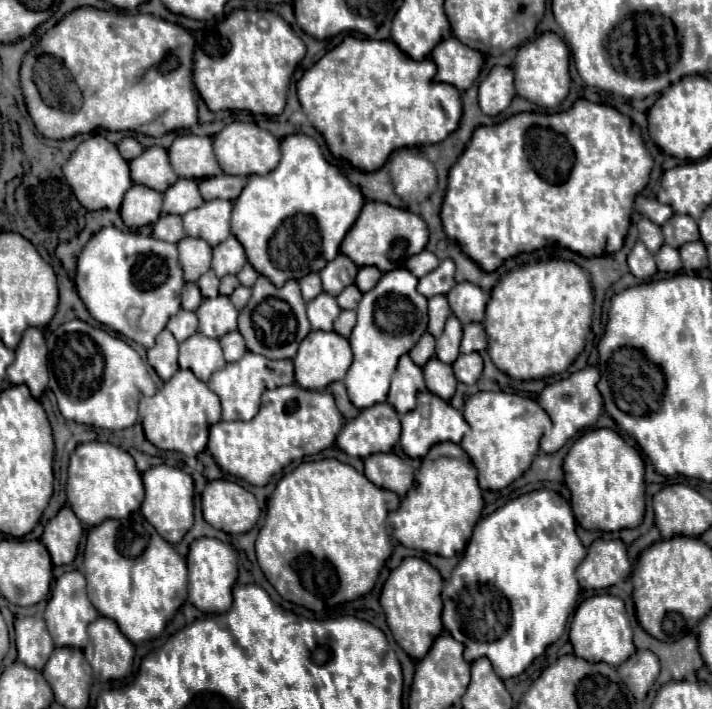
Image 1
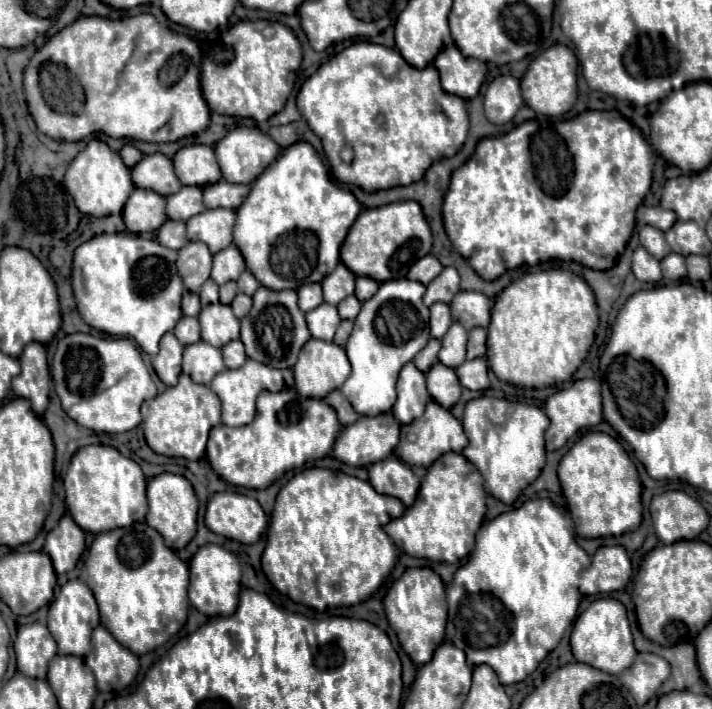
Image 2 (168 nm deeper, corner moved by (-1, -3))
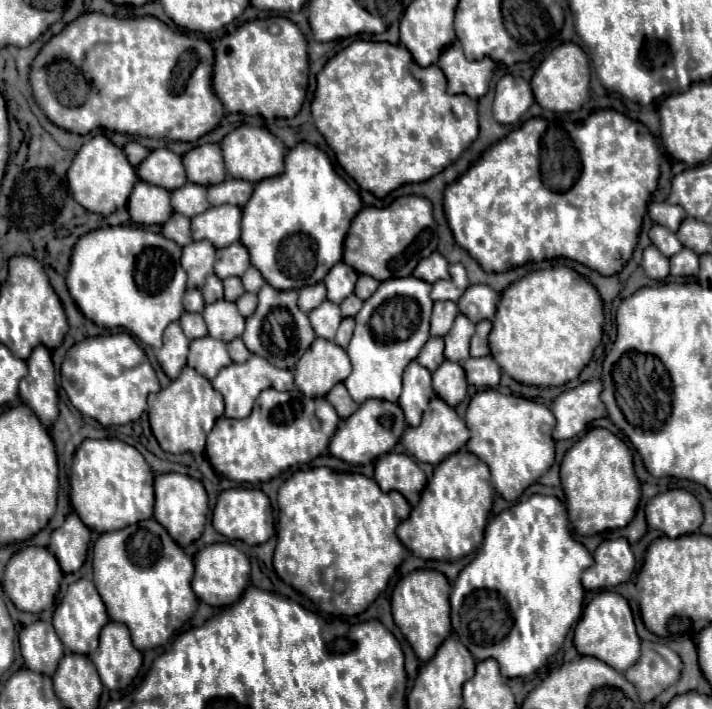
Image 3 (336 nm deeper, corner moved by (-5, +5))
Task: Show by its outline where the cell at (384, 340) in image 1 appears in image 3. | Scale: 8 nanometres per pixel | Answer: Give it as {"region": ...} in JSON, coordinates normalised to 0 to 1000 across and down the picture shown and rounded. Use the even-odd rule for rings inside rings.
{"region":[[[559,391],[551,396],[537,396],[528,408],[525,419],[511,425],[511,433],[500,444],[500,464],[497,475],[489,487],[489,504],[494,509],[494,526],[483,537],[489,554],[500,568],[511,568],[517,563],[539,563],[548,568],[556,568],[565,554],[565,523],[567,518],[587,504],[590,492],[604,478],[604,441],[610,425],[604,422],[604,399],[590,396],[584,391]]]}

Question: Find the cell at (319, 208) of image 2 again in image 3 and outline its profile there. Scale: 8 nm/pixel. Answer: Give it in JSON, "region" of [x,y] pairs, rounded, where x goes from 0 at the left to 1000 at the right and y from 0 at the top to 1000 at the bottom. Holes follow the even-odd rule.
{"region":[[[419,202],[399,224],[399,241],[360,258],[348,289],[340,292],[340,334],[337,340],[351,357],[351,368],[365,379],[368,391],[385,408],[421,408],[452,396],[455,388],[480,368],[483,334],[494,306],[508,295],[506,275],[469,241],[461,219],[438,202]]]}

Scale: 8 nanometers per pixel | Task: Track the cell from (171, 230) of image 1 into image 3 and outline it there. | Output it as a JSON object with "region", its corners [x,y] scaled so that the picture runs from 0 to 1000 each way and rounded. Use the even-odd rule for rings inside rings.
{"region":[[[244,300],[228,320],[228,331],[247,340],[253,348],[256,346],[264,346],[270,343],[270,331],[267,331],[267,309],[253,303],[253,300]]]}

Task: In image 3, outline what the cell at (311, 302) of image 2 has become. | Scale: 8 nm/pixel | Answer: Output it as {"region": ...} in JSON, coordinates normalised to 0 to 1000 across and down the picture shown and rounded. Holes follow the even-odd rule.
{"region":[[[444,399],[444,402],[430,402],[427,408],[419,410],[419,430],[427,441],[438,439],[444,430],[449,430],[458,422],[458,405],[455,399]]]}

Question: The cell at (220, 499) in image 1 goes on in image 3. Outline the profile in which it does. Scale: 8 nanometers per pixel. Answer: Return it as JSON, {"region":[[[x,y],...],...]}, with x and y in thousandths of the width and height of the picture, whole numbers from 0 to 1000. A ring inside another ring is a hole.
{"region":[[[317,690],[306,698],[298,740],[320,760],[337,760],[348,769],[365,769],[388,750],[388,735],[379,718],[379,704],[365,690]]]}

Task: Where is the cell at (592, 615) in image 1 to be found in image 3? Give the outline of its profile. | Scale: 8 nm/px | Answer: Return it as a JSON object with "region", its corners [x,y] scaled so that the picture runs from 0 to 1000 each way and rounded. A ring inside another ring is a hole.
{"region":[[[843,834],[820,859],[817,873],[806,887],[806,910],[815,924],[837,927],[865,946],[879,946],[899,927],[899,898],[893,896],[890,873],[882,848],[865,834]]]}

